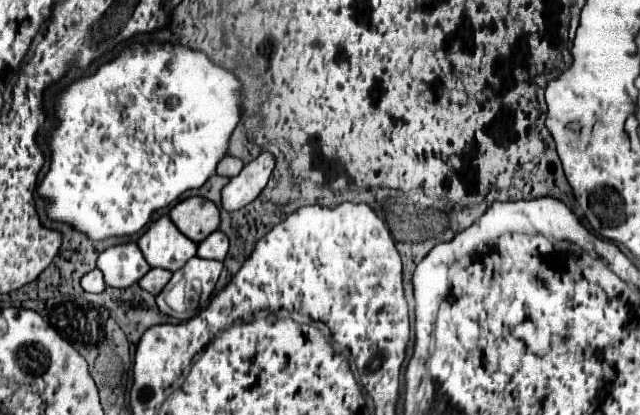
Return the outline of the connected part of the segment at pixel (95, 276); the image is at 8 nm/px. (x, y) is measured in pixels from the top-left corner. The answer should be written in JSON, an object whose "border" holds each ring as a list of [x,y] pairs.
{"border":[[[96,268],[96,270],[92,270],[92,272],[88,272],[84,278],[82,278],[82,288],[86,290],[86,292],[94,292],[94,294],[100,294],[100,292],[104,292],[106,290],[106,282],[104,282],[104,276],[102,276],[102,272]]]}

